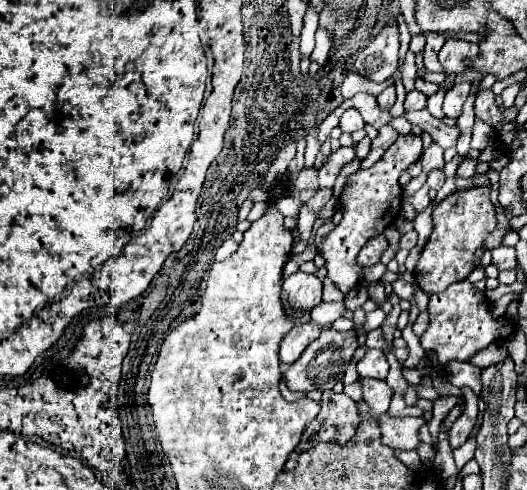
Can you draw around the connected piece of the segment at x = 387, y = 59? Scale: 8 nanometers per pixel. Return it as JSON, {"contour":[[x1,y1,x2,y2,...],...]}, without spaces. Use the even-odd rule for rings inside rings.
{"contour":[[389,21,381,33,363,47,355,57,355,71,371,81,383,83,391,79,399,65,399,29,395,21]]}

